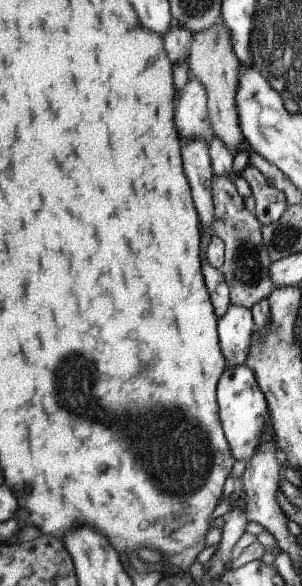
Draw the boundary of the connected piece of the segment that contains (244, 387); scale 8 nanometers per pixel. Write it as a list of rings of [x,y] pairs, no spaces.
[[[240,364],[224,370],[217,382],[217,404],[222,428],[234,460],[250,462],[260,444],[260,432],[264,432],[266,424],[271,424],[271,417],[264,393],[248,366]]]

